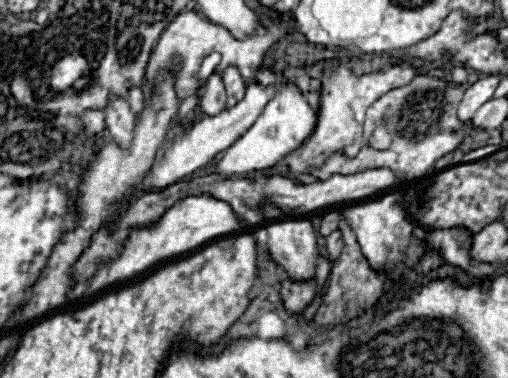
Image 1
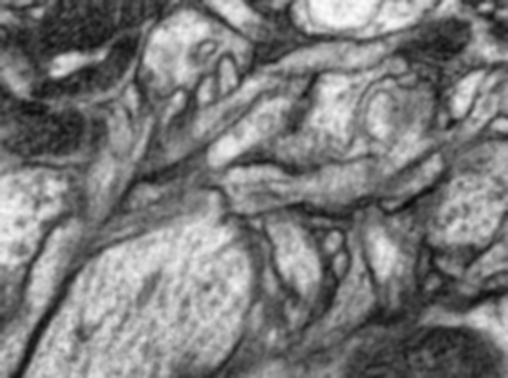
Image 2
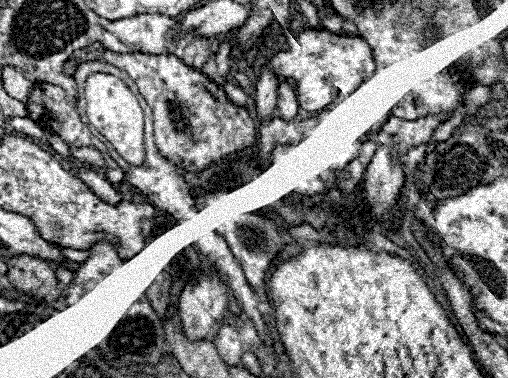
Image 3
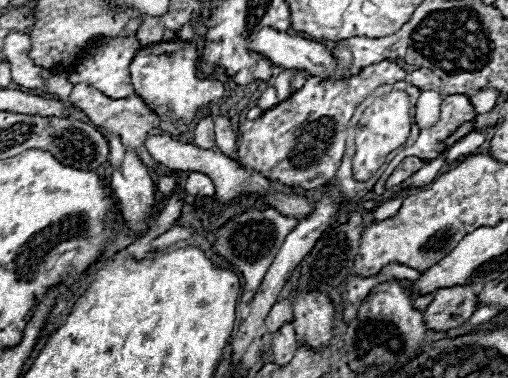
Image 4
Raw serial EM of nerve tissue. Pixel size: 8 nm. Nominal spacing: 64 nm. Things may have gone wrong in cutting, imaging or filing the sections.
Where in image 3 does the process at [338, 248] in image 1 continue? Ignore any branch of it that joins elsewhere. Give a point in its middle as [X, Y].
[158, 289]

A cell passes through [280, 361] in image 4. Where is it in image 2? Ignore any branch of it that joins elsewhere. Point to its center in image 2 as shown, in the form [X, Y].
[297, 314]

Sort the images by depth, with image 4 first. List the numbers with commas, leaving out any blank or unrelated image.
4, 3, 2, 1

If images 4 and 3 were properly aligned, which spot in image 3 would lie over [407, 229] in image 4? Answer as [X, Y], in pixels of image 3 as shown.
[90, 214]

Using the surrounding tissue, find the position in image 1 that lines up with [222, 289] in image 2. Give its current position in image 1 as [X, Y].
[215, 272]

